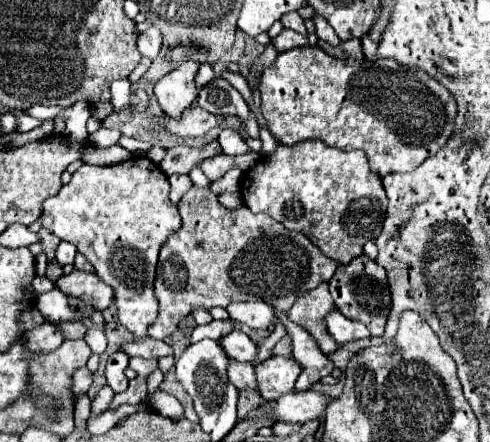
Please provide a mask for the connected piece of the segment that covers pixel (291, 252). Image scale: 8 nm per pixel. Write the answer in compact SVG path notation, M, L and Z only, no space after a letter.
M192 186L178 204L182 226L162 244L154 294L160 302L160 314L152 326L148 326L148 336L156 340L166 340L178 326L178 322L192 312L192 308L226 308L230 302L246 302L246 300L260 300L278 310L288 312L298 296L310 292L322 282L328 282L334 274L338 262L324 256L302 232L286 230L280 222L272 220L268 214L254 214L246 206L240 210L224 208L218 198L210 192L210 188Z

